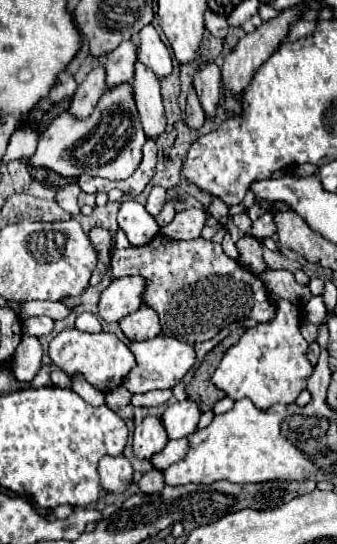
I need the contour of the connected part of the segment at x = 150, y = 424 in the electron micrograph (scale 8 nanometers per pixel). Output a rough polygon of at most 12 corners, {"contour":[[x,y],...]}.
{"contour":[[159,417],[135,425],[135,457],[151,459],[169,439]]}

